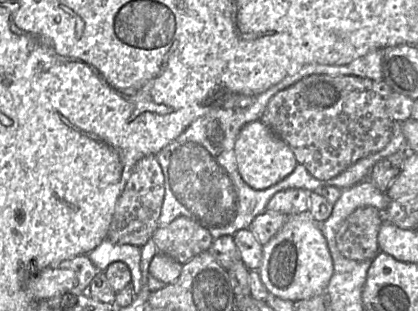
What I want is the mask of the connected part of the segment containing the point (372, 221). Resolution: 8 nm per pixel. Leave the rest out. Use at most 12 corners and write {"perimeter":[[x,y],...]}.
{"perimeter":[[353,211],[340,225],[336,245],[355,261],[374,259],[383,213]]}

